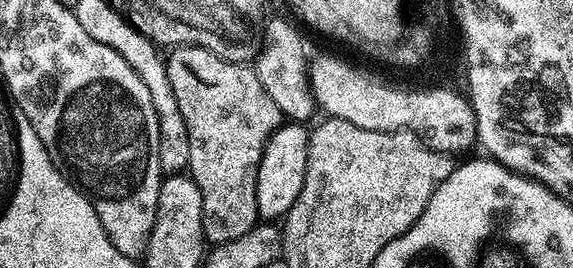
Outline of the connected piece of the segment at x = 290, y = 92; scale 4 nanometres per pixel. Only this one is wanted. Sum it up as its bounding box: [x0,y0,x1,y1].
[254,18,316,121]

